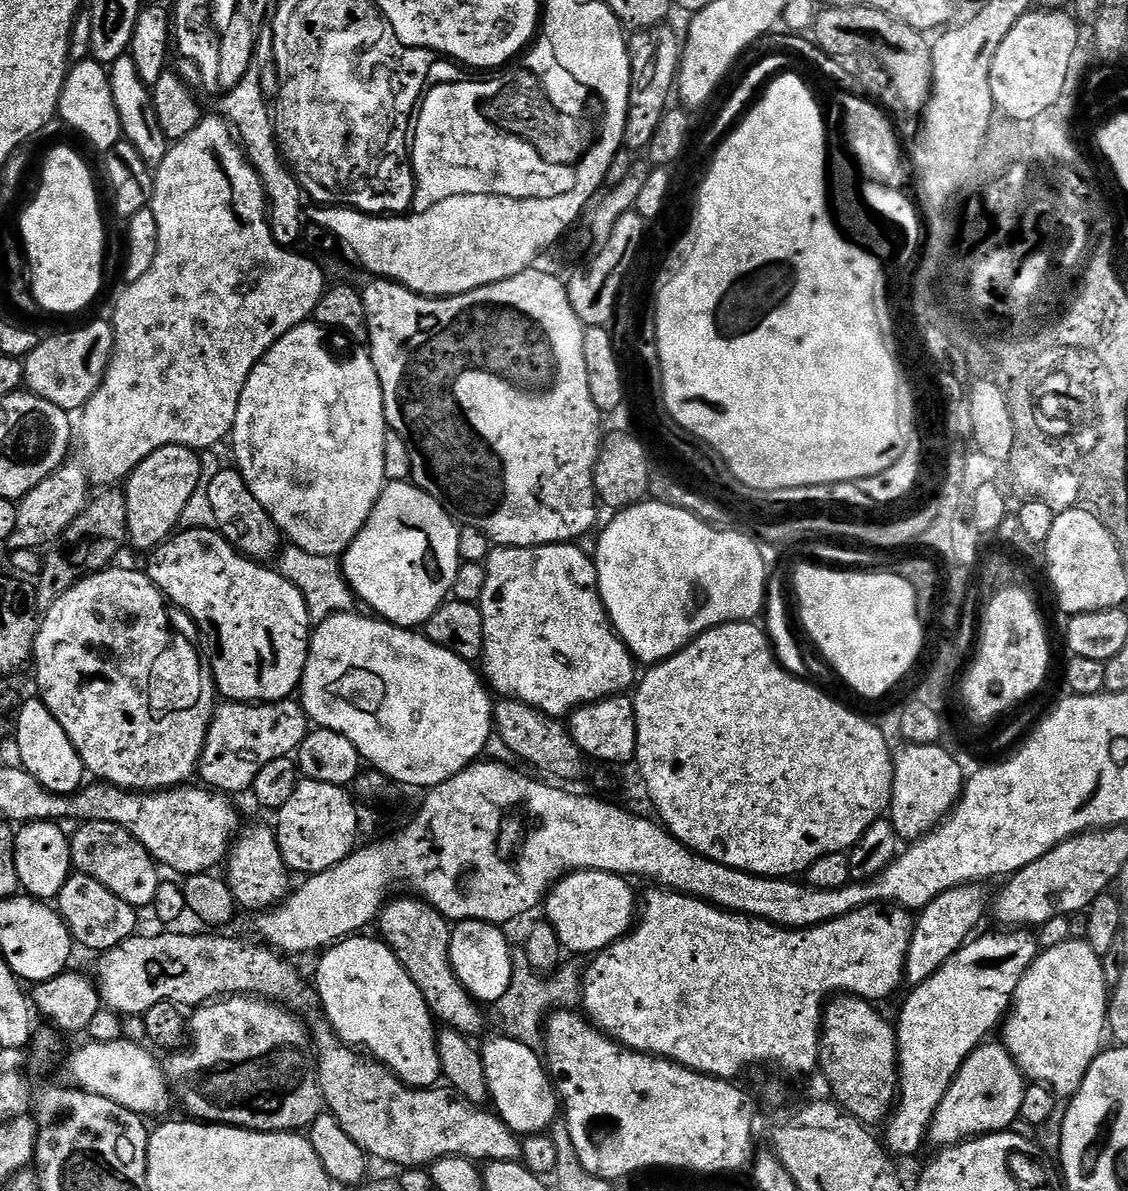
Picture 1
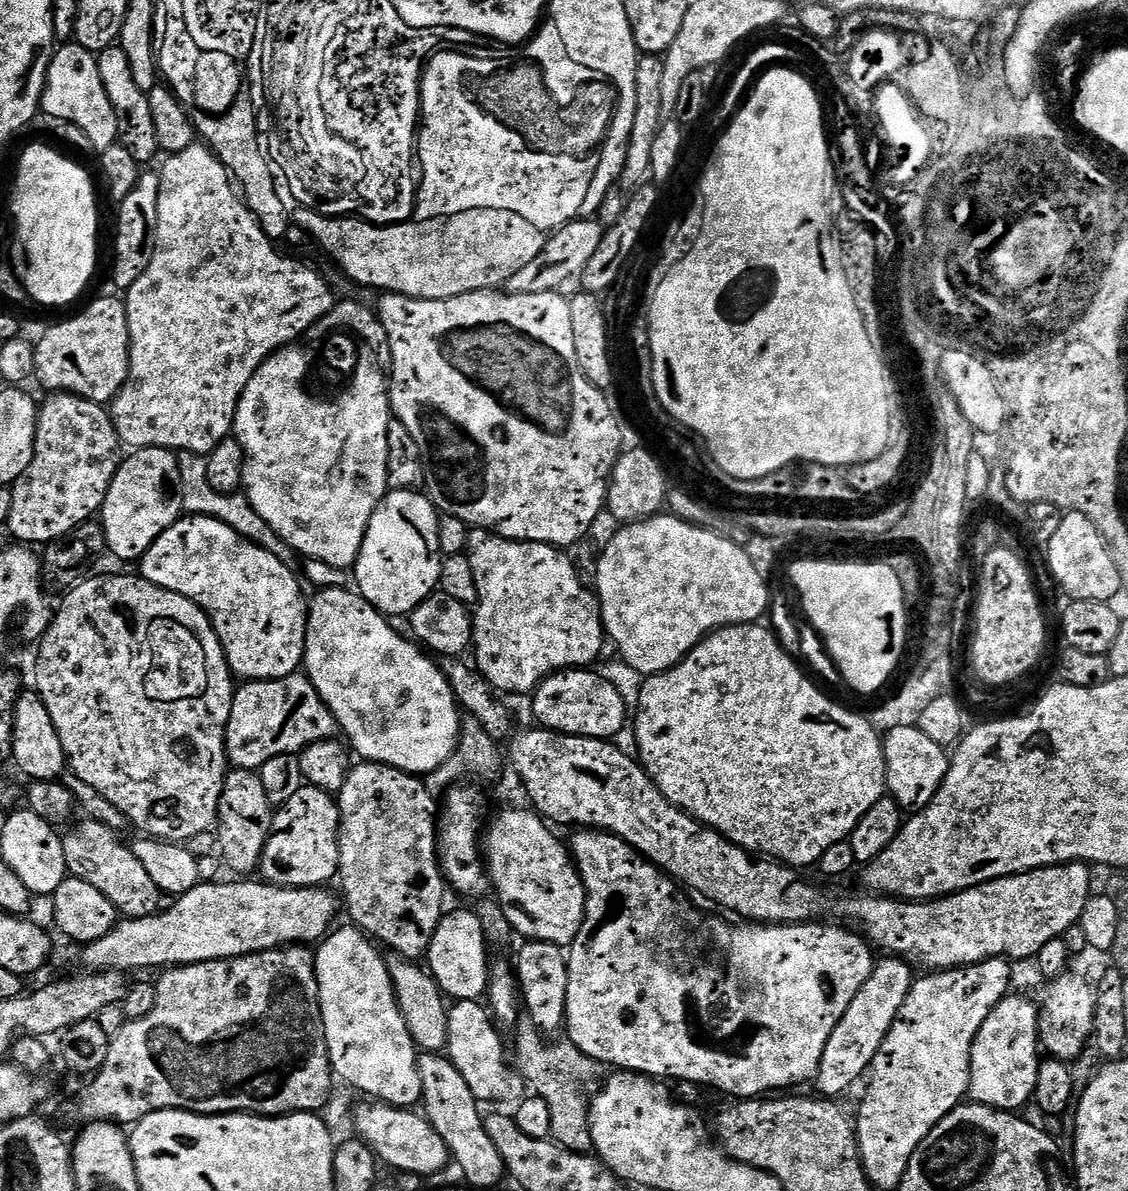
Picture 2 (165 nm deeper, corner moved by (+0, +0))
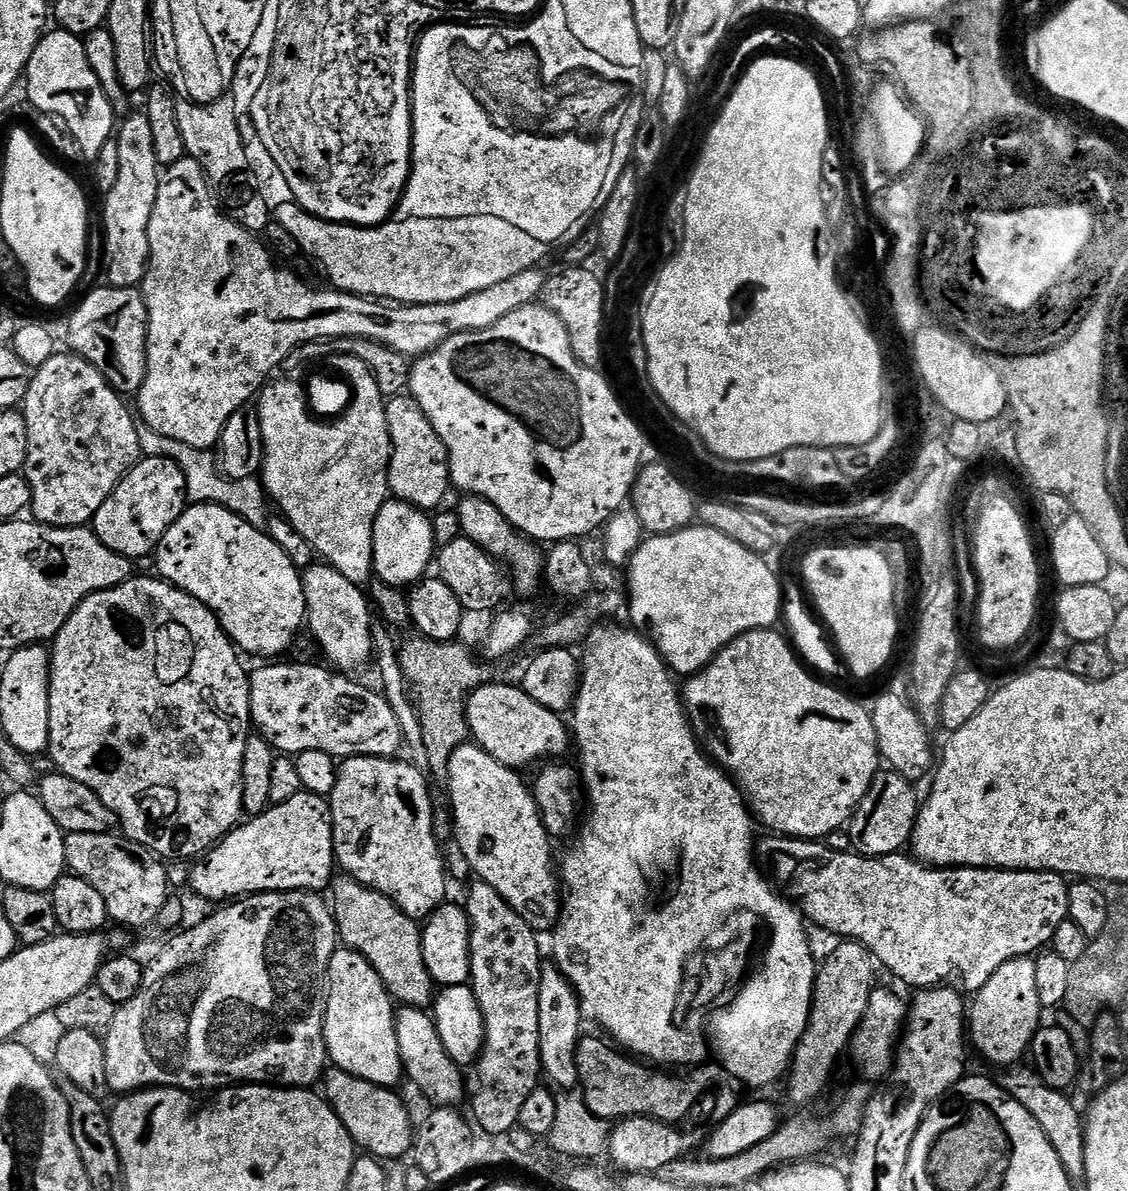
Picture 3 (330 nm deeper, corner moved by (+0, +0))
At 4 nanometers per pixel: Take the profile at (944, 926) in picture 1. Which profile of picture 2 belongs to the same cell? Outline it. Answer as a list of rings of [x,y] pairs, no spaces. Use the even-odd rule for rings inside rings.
[[[885,957],[875,963],[870,978],[855,994],[850,1006],[839,1019],[834,1033],[827,1039],[823,1050],[819,1072],[812,1086],[823,1099],[835,1099],[836,1096],[850,1089],[871,1069],[872,1062],[881,1049],[882,1042],[889,1033],[890,1026],[897,1020],[898,1010],[908,997],[914,983],[913,967],[900,957]]]

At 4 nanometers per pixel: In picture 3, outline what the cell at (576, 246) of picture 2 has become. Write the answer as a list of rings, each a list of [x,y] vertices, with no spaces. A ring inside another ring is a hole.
[[[185,158],[167,165],[160,178],[154,214],[150,214],[150,258],[142,285],[148,311],[148,373],[138,393],[138,416],[150,430],[191,448],[215,449],[230,414],[251,405],[269,383],[271,372],[303,344],[353,336],[353,341],[379,344],[403,356],[419,358],[433,352],[446,338],[487,330],[494,322],[502,322],[506,314],[537,303],[544,295],[546,272],[540,266],[505,278],[490,290],[437,304],[381,302],[352,292],[311,288],[294,273],[275,268],[269,249],[216,205],[212,191],[213,185],[198,161]]]

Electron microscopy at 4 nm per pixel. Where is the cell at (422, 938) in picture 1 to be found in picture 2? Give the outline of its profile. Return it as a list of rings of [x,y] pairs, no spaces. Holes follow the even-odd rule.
[[[360,762],[349,771],[346,782],[338,794],[340,806],[340,871],[338,873],[338,885],[344,891],[342,896],[342,908],[348,911],[348,916],[353,925],[369,937],[375,938],[381,945],[392,948],[397,956],[404,956],[413,962],[427,957],[428,947],[434,938],[434,930],[438,930],[438,922],[443,918],[446,905],[444,905],[444,888],[446,892],[446,881],[440,870],[440,857],[438,855],[438,800],[427,793],[423,779],[411,772],[404,772],[400,768],[391,768],[385,764],[374,764],[371,762]]]

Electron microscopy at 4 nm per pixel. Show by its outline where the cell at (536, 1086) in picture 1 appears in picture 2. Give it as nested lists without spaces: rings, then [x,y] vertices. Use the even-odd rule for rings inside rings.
[[[458,1000],[449,1007],[446,1055],[458,1070],[458,1074],[466,1078],[466,1086],[470,1086],[478,1102],[512,1099],[515,1101],[526,1088],[519,1071],[509,1063],[509,1053],[507,1056],[500,1045],[499,1034],[501,1035],[487,1007],[480,1000]]]

